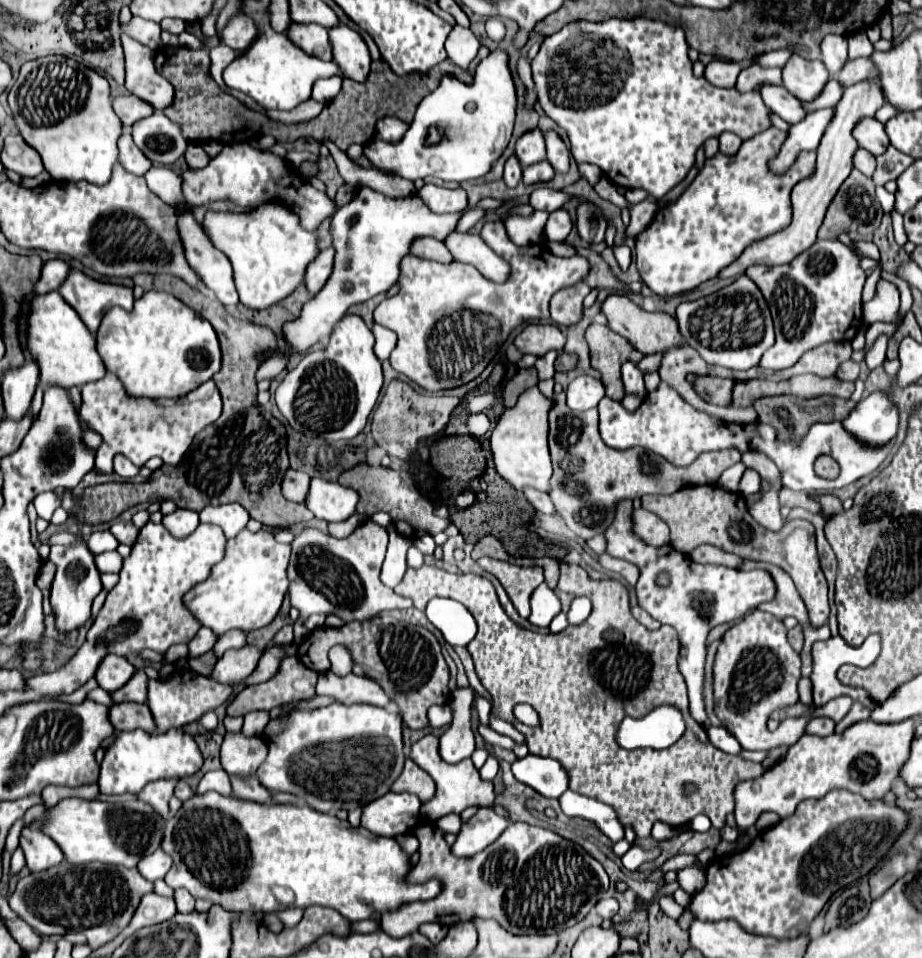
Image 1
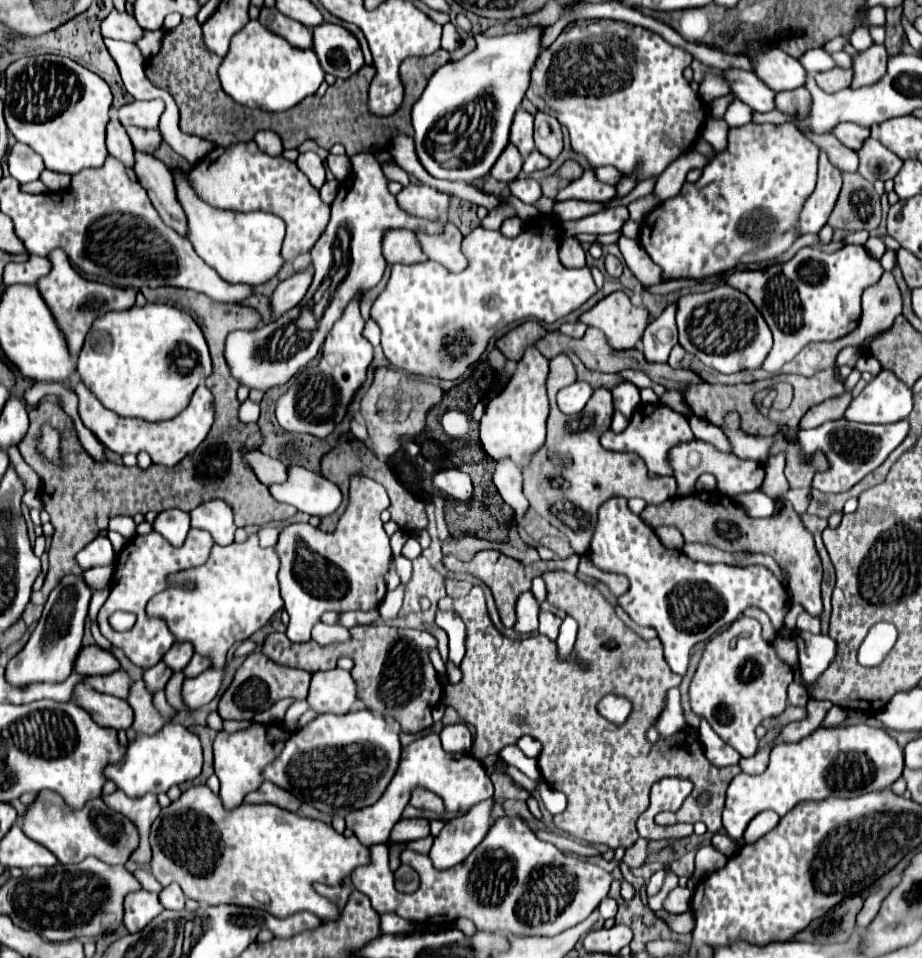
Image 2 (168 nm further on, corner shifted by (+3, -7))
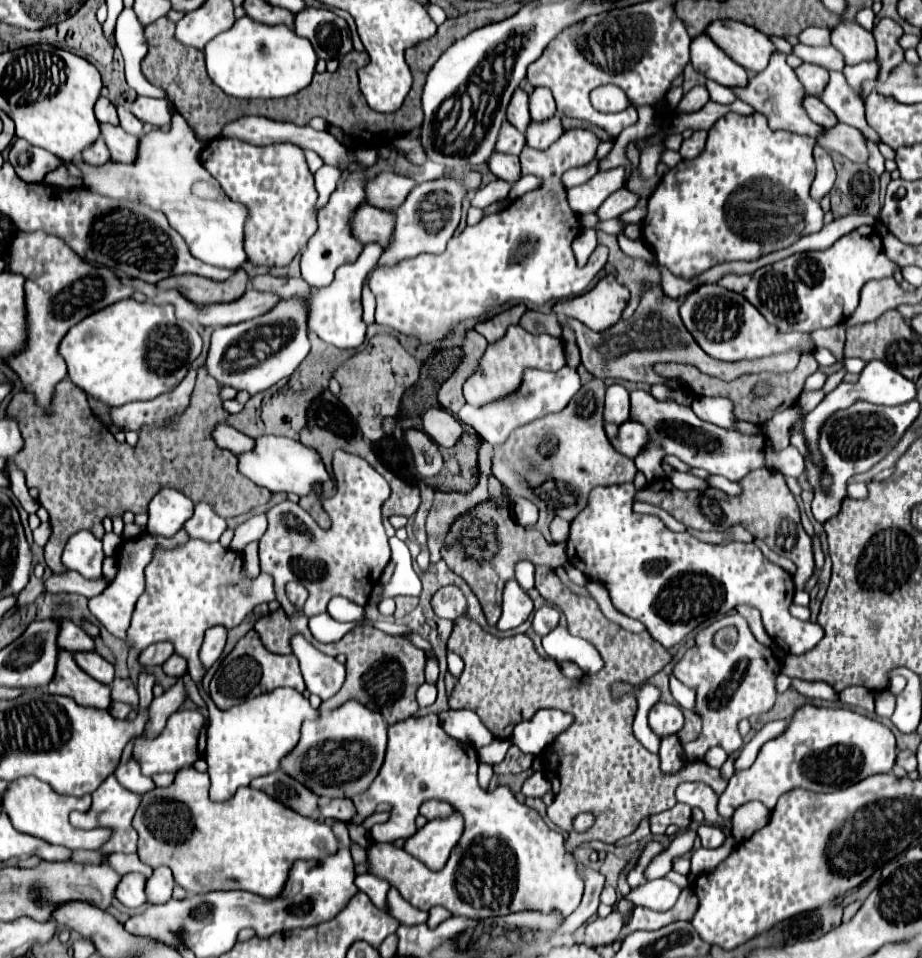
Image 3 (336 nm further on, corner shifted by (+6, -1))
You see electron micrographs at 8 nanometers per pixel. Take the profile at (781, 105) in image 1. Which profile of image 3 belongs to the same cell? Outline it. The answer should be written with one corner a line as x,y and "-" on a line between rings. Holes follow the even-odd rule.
697,35
691,39
689,45
691,51
691,65
695,71
705,75
707,79
713,79
725,87
733,85
745,85
749,79
749,73
737,65
729,55
725,55
707,35

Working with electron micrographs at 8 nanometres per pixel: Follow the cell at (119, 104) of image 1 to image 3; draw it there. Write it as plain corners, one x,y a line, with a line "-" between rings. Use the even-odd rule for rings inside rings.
137,97
131,111
137,119
151,123
155,127
163,127
171,123
173,111
167,99
153,99
153,97

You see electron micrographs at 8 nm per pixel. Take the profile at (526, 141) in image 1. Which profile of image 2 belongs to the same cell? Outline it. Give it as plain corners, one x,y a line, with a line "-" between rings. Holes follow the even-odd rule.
518,109
512,129
510,129
510,143
520,151
524,159
532,153
532,149
536,149
532,131
534,131
534,117
526,113
524,109

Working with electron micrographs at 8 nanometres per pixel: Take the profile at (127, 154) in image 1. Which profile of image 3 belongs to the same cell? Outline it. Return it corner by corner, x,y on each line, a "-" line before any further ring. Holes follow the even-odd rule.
99,97
99,99
97,99
97,103
95,103
95,117
97,117
97,121
101,121
101,123
119,125
115,105
113,105
107,97

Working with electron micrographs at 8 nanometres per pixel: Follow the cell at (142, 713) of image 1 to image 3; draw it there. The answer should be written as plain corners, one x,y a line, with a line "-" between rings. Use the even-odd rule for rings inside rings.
59,649
57,669
47,691
53,695
73,697
79,705
97,705
99,709
111,705
111,689
81,671
75,665
73,655
65,649

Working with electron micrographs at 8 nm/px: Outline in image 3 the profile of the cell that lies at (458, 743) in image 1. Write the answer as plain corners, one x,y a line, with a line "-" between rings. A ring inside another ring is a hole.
449,709
449,711
439,713
439,719
441,719
445,733
455,737
457,741
479,745
479,749
489,745
495,739
483,727
483,723
479,721
479,717
473,711
453,711
453,709

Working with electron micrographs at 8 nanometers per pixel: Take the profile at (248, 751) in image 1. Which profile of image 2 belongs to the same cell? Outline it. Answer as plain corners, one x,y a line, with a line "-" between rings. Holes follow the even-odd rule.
294,701
288,707
286,717
284,717
284,723
288,723
288,731
282,725
276,727
276,725
252,723
252,727
246,729
246,731
238,731
238,733
232,733
232,735
226,735
224,731
220,731
216,735
216,739
214,739
214,771
220,779
220,799
222,799
224,807
234,809
234,807
242,805
244,795
254,791
264,781
262,779
262,769
280,755
286,739
292,735
292,729
294,729
296,721
308,709
310,709
310,705
306,701

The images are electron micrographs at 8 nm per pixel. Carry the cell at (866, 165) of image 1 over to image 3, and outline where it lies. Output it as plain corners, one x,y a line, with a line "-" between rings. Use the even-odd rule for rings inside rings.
775,51
769,59
769,65
757,73
755,77
751,75
745,87
731,87
731,91
735,93
737,99
745,101
747,105
751,105
755,111
763,113
769,121
771,129
785,129
785,131
793,131
793,133
801,133
801,135
809,135
809,137
817,137
819,135
819,125
813,123
809,119
809,115
801,109
801,95
805,95
805,91
801,89
801,83
797,81
797,75
793,73
793,69
787,65
785,61
785,53

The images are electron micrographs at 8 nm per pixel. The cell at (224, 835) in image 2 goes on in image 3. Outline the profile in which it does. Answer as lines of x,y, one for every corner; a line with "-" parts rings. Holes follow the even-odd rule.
183,767
175,773
175,781
169,787
155,787
141,795
141,805
133,817
133,827
139,833
137,855
143,863
153,869
167,865
173,871
173,879
189,893
209,893
209,891
229,891
243,889
261,897
277,897
285,885
285,877
297,859
325,859
339,849
339,843
329,825
309,821
285,805
273,801
269,795
253,789
241,787
235,795
223,803
213,803
209,799
209,777
193,767

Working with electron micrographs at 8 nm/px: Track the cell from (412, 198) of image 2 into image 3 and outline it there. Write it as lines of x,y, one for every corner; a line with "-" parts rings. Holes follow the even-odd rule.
381,171
375,179
365,183
365,199
369,201
369,205
375,205
379,209
397,209
397,205
405,201
413,185
417,185
413,179

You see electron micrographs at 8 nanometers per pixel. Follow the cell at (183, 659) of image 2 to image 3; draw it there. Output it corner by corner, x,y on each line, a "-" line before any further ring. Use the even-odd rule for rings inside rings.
153,643
153,645
149,645
145,651
141,651
139,663
141,663
143,667
163,665
169,655
173,655
173,645
169,645
169,643

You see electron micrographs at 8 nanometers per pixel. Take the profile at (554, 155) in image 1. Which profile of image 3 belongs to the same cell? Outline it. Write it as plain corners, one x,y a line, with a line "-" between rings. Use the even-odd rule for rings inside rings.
537,87
531,95
529,95
529,111
531,117
535,121
543,121
543,117
553,117
555,109
555,101
553,95
547,87

